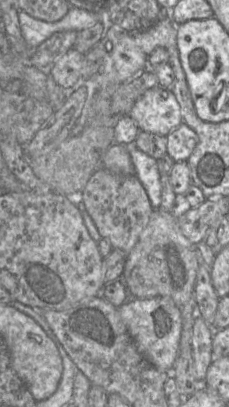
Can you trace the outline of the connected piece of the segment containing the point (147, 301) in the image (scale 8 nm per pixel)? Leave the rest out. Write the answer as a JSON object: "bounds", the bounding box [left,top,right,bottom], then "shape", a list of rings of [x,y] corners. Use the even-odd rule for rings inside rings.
{"bounds":[118,297,181,372],"shape":[[[129,297],[118,310],[139,353],[155,368],[171,372],[179,354],[181,335],[181,311],[172,299]]]}

